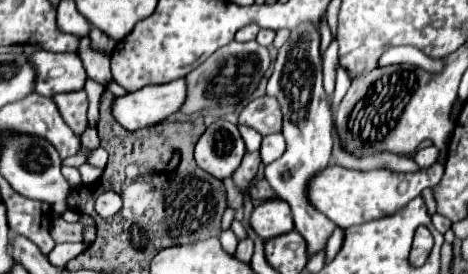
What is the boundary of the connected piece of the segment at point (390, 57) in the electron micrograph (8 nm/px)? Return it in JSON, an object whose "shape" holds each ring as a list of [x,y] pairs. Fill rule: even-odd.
{"shape":[[[400,45],[400,47],[390,47],[378,61],[378,65],[394,65],[394,63],[414,63],[418,67],[430,69],[432,73],[438,73],[440,61],[438,59],[430,59],[428,55],[424,55],[420,49],[410,47],[410,45]]]}

